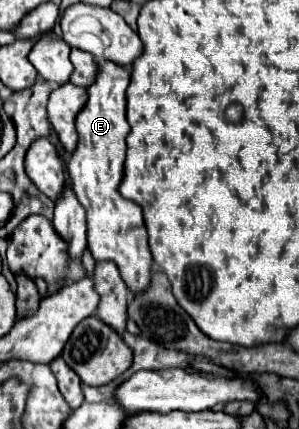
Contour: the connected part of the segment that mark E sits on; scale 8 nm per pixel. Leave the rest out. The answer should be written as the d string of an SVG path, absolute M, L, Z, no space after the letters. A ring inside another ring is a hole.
M111 61L99 63L99 75L95 77L95 83L87 87L87 103L83 105L75 121L79 143L67 163L67 169L71 177L71 187L87 213L87 247L97 261L115 261L129 291L139 293L151 281L147 229L143 223L141 207L135 201L123 199L117 191L123 175L125 137L129 135L129 123L125 119L127 85L127 67Z

